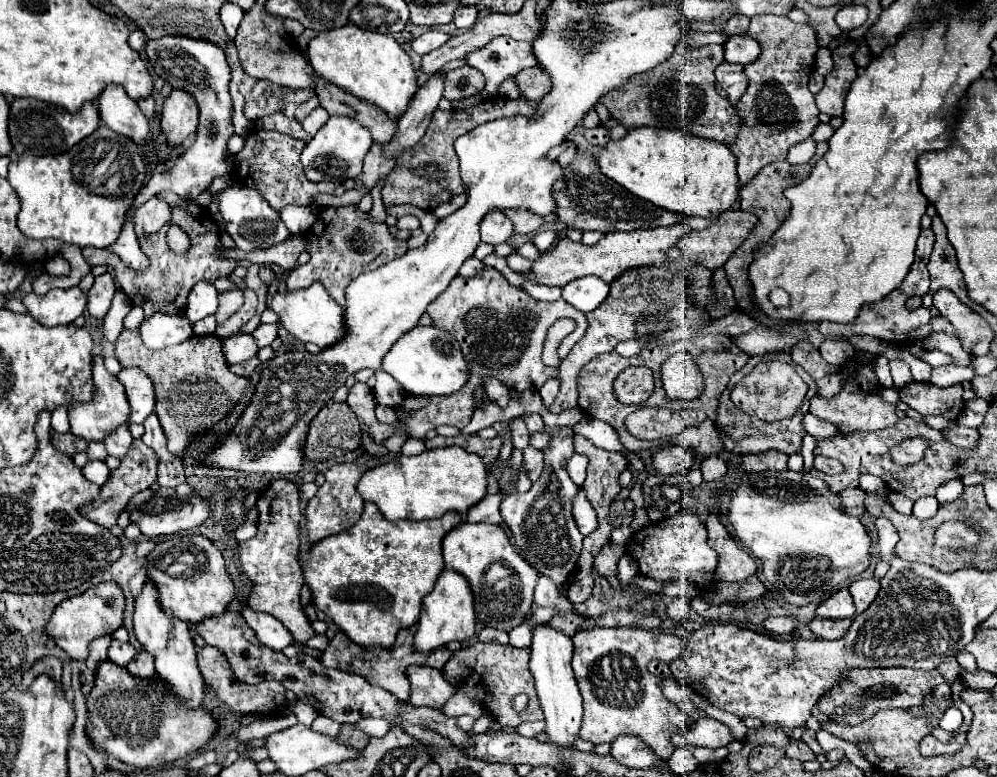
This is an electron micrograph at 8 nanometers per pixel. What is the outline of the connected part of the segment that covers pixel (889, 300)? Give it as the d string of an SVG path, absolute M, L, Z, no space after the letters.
M923 229L921 235L919 235L919 241L917 241L917 257L915 257L915 263L911 265L911 273L907 277L907 285L895 289L893 293L889 293L885 299L877 301L877 303L867 303L863 305L859 317L855 319L855 323L851 325L839 325L839 323L821 323L819 325L819 331L825 335L825 337L853 337L853 335L869 335L869 337L877 337L889 345L895 345L895 347L905 347L911 339L911 331L917 329L919 325L925 325L929 323L931 319L931 313L929 309L915 309L915 311L907 311L905 309L905 301L913 295L925 295L929 291L929 273L927 273L927 259L931 255L931 249L933 249L933 243L935 243L935 237L933 237L933 231L931 229Z

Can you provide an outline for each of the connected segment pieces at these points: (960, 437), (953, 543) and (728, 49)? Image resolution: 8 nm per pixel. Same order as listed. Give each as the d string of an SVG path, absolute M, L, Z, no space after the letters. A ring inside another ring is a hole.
M955 425L953 429L947 429L943 431L943 435L957 447L961 449L975 449L977 443L979 443L979 431L977 429L969 429L969 427L961 427L961 425Z
M947 521L939 525L939 529L935 531L935 545L941 545L941 547L969 549L969 547L975 547L979 541L981 541L979 533L963 521Z
M735 35L735 37L729 37L729 41L725 43L725 61L747 65L755 61L759 53L761 53L759 43L749 35Z

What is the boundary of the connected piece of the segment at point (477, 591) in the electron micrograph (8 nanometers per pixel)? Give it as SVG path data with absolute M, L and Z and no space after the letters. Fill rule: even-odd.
M465 521L457 529L451 529L443 539L443 559L445 569L459 571L467 579L475 597L477 619L485 627L509 633L531 615L533 589L539 573L535 573L535 569L531 569L531 565L527 565L527 561L517 553L499 525Z

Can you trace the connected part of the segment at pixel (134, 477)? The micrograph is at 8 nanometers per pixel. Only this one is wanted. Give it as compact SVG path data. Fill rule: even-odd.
M133 439L127 455L121 459L121 465L111 471L107 483L101 487L99 497L95 497L91 503L83 505L83 507L79 509L79 513L81 513L83 517L87 517L87 519L91 519L91 521L95 521L95 523L99 523L99 525L103 525L103 527L107 527L107 529L113 527L113 525L117 523L117 517L119 517L121 509L123 509L123 507L127 505L127 501L131 499L131 495L133 495L135 491L143 491L143 489L151 487L151 485L157 481L157 467L159 467L159 457L157 457L157 453L155 453L151 447L147 447L141 439Z

